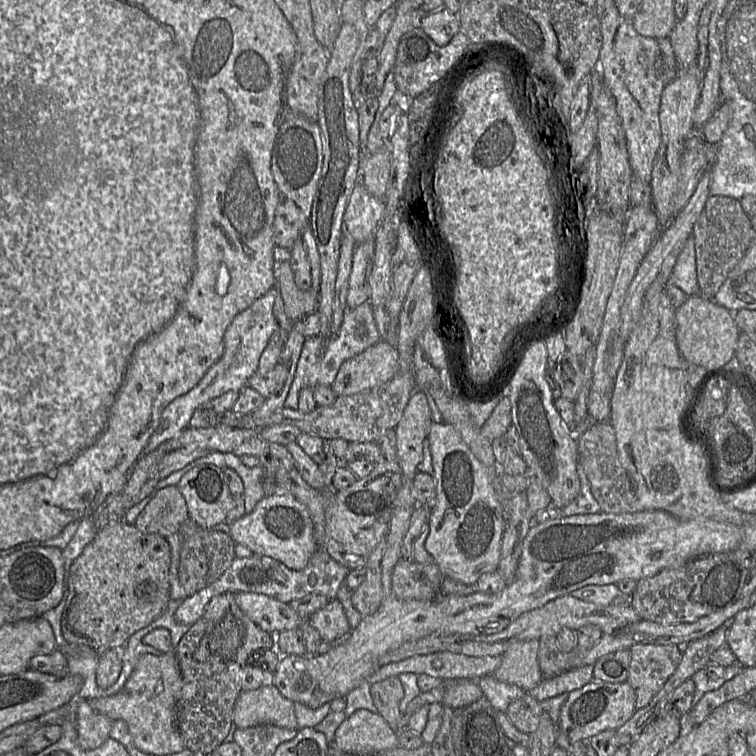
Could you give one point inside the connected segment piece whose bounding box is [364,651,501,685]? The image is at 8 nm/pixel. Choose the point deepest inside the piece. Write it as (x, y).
(448, 666)

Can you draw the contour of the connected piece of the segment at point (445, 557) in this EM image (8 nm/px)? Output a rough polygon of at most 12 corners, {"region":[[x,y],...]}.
{"region":[[432,421],[425,548],[444,577],[497,571],[504,511],[487,467]]}

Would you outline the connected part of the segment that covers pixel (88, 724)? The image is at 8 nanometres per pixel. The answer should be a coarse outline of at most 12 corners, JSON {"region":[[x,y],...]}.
{"region":[[90,700],[76,706],[78,742],[84,750],[110,737],[113,720],[95,712]]}

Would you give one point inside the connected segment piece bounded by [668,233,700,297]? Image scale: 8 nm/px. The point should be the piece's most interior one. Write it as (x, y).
(684, 276)

